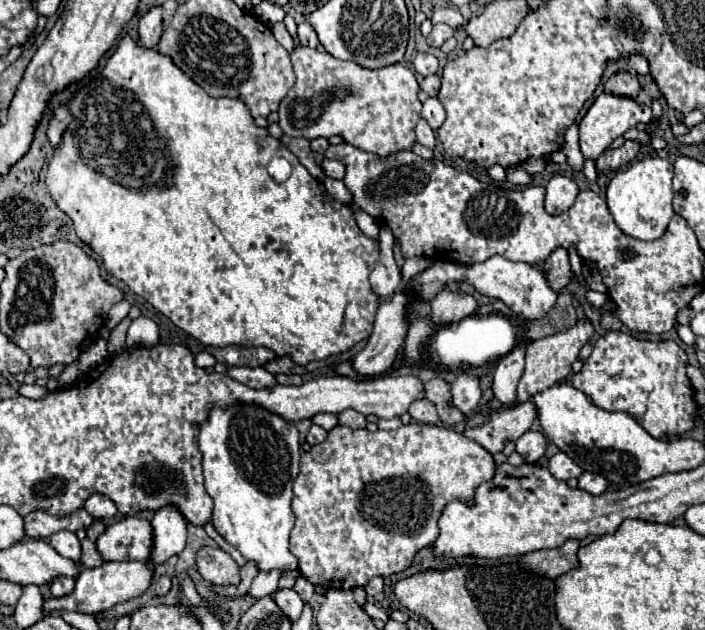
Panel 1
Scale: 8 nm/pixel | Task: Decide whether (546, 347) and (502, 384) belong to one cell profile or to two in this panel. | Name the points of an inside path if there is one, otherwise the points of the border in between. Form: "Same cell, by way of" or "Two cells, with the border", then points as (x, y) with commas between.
Two cells, with the border (516, 405), (515, 402), (517, 399), (517, 386), (519, 385), (519, 380), (521, 379), (525, 367), (526, 347), (528, 346), (527, 341)

